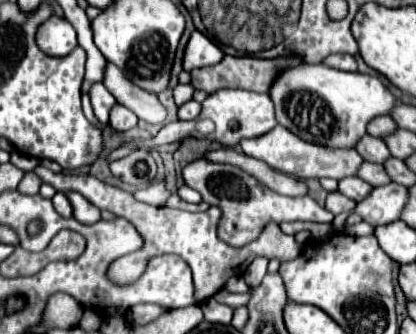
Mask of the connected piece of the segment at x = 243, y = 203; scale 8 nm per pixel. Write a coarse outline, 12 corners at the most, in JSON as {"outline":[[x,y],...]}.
{"outline":[[194,159],[188,187],[222,209],[218,235],[246,245],[268,221],[332,223],[310,195],[286,197],[242,169]]}

